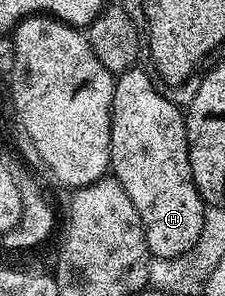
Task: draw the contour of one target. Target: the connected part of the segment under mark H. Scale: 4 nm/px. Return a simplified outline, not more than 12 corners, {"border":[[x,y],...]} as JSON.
{"border":[[138,65],[114,80],[110,171],[151,256],[180,257],[207,204],[183,108]]}

